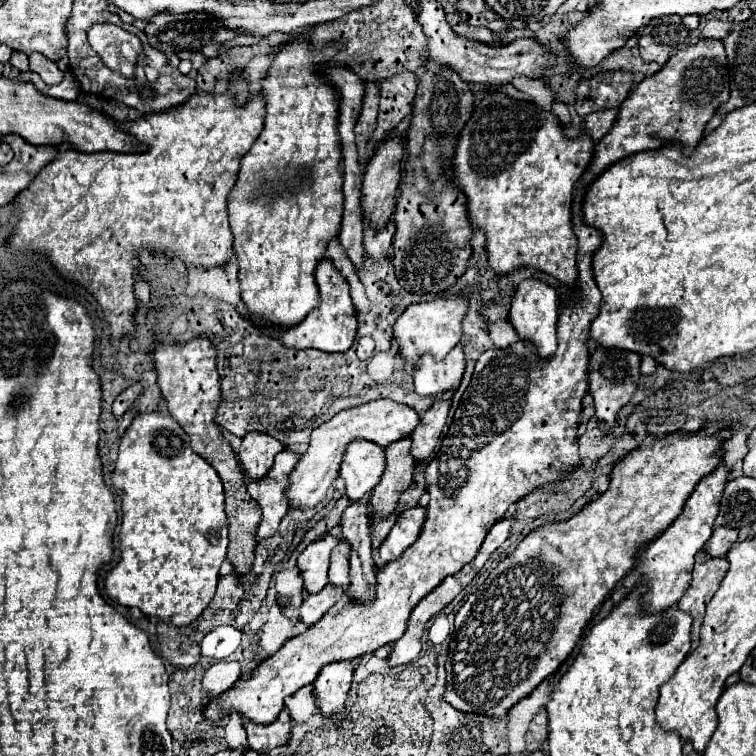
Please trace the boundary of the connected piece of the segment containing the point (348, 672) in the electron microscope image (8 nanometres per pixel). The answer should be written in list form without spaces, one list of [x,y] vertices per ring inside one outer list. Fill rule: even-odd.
[[[332,662],[324,666],[314,680],[314,698],[318,700],[318,708],[324,718],[336,718],[344,712],[344,704],[348,698],[350,682],[352,682],[354,662]]]

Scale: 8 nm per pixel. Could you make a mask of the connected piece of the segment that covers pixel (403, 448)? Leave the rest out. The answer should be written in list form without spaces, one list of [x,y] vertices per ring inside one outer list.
[[[402,438],[384,448],[386,452],[386,470],[380,484],[370,494],[372,516],[388,518],[394,514],[400,494],[410,486],[414,472],[414,458],[408,454],[410,438]]]

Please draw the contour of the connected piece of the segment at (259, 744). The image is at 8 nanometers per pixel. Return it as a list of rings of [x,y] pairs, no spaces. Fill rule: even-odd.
[[[284,708],[272,724],[244,722],[244,728],[248,732],[248,746],[260,754],[268,754],[274,748],[280,748],[288,742],[288,736],[292,730],[290,712],[288,708]]]

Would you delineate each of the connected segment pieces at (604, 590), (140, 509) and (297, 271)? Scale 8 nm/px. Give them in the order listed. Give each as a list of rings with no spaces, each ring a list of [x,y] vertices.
[[[678,430],[666,436],[648,434],[636,450],[626,454],[614,466],[610,486],[604,494],[588,502],[568,520],[554,520],[534,528],[458,610],[454,636],[446,656],[448,688],[444,700],[462,712],[504,718],[516,702],[528,696],[542,680],[552,676],[574,650],[582,636],[582,628],[592,618],[592,610],[632,570],[634,554],[678,518],[694,486],[704,476],[712,474],[722,462],[722,442],[718,432],[700,434]]]
[[[150,412],[136,416],[124,432],[111,481],[122,498],[122,528],[118,536],[120,560],[104,578],[106,594],[118,604],[140,608],[146,616],[156,616],[166,624],[192,624],[214,598],[218,570],[226,560],[228,526],[218,472],[190,448],[188,434],[174,418]]]
[[[296,40],[286,44],[274,58],[272,66],[270,66],[270,74],[266,76],[266,80],[262,82],[262,90],[266,96],[266,120],[264,120],[264,130],[260,132],[258,140],[252,144],[252,148],[244,154],[242,162],[240,162],[240,174],[238,174],[238,182],[232,188],[230,196],[228,196],[228,216],[230,216],[230,228],[234,234],[234,252],[238,258],[238,280],[240,280],[240,290],[242,290],[242,302],[246,304],[246,310],[250,314],[250,318],[254,322],[262,322],[262,324],[272,324],[276,328],[294,328],[298,326],[298,322],[302,322],[308,312],[312,312],[318,304],[318,284],[314,280],[314,272],[318,262],[324,258],[324,252],[328,248],[328,242],[340,232],[340,220],[342,220],[342,152],[340,152],[340,136],[338,136],[338,94],[332,90],[332,86],[324,80],[320,80],[318,74],[318,66],[320,64],[328,64],[332,60],[332,56],[336,54],[334,48],[328,48],[324,52],[312,54],[312,50],[308,50],[304,40]]]

